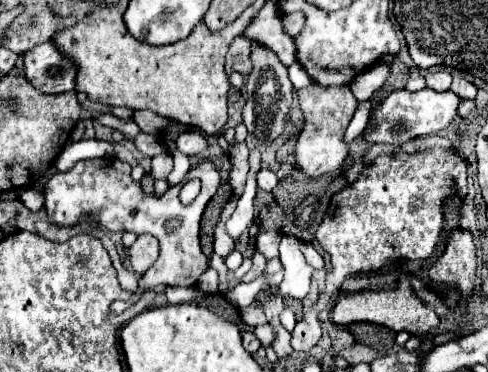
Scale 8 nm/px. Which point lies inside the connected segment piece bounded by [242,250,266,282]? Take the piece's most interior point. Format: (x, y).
(259, 264)

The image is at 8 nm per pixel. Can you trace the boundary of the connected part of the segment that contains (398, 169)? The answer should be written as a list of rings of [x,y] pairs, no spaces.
[[[376,144],[366,154],[366,168],[360,178],[350,184],[346,190],[334,194],[330,200],[330,210],[316,230],[316,240],[330,254],[330,268],[326,272],[326,290],[338,292],[342,280],[350,274],[366,274],[372,270],[380,270],[388,264],[398,264],[402,258],[408,260],[426,260],[432,256],[440,232],[444,228],[442,216],[442,200],[454,194],[452,184],[458,184],[460,198],[466,196],[466,164],[454,152],[434,148],[426,152],[406,154],[396,146]]]

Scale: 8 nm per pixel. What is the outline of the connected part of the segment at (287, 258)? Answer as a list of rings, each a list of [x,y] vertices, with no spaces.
[[[282,236],[280,242],[280,260],[284,266],[284,280],[278,288],[280,298],[304,298],[310,290],[312,266],[306,264],[300,252],[300,240],[294,236]]]

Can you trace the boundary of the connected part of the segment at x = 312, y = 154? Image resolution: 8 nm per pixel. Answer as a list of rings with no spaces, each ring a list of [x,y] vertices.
[[[312,82],[308,88],[298,90],[300,108],[304,117],[304,130],[298,136],[296,144],[296,160],[298,166],[308,176],[326,176],[336,174],[344,168],[344,162],[350,152],[350,144],[344,140],[344,132],[348,128],[348,122],[354,114],[356,98],[350,92],[350,86],[320,86],[318,82]]]

